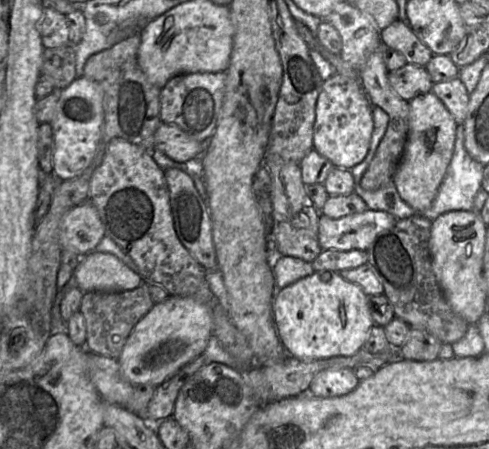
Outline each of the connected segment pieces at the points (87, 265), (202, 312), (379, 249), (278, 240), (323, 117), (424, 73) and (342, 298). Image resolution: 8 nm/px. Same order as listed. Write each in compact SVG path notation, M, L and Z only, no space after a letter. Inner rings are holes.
M92 251L79 258L78 265L73 269L76 287L82 292L121 292L137 288L143 283L142 277L129 269L117 257L109 253Z
M169 295L136 323L117 358L122 376L135 384L160 385L205 350L213 333L213 318L204 303L189 296Z
M420 215L398 219L392 228L381 232L369 246L367 263L382 283L384 294L393 306L395 317L405 321L410 328L427 331L442 344L453 344L465 336L469 324L452 310L433 273L429 252L431 225L431 220Z
M278 221L271 230L272 252L279 256L292 256L312 263L321 253L318 238L310 231Z
M335 73L324 80L317 98L313 128L313 149L339 168L350 170L367 155L373 132L371 104L361 83Z
M408 62L399 69L389 71L388 80L392 90L408 102L431 92L434 85L426 67Z
M314 271L313 274L277 290L274 296L273 317L279 338L286 353L300 360L352 356L362 349L371 328L375 325L369 309L369 296L359 285L346 280L339 272L331 272L328 281L323 281L321 276L322 273Z

